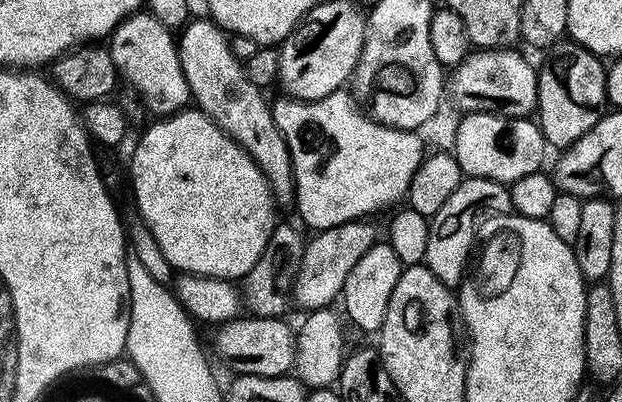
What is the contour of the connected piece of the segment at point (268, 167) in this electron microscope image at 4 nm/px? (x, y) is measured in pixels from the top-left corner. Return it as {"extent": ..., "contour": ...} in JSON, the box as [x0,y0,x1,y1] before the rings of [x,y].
{"extent":[177,19,292,198],"contour":[[[194,19],[181,30],[177,42],[184,79],[195,106],[249,154],[265,175],[275,198],[289,198],[292,170],[286,140],[276,127],[273,108],[266,101],[263,88],[247,79],[246,66],[230,50],[227,34],[209,19]]]}

